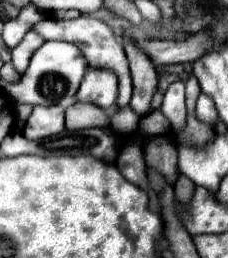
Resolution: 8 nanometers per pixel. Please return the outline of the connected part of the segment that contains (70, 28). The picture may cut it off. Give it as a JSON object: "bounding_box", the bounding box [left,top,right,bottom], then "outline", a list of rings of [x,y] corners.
{"bounding_box":[31,16,133,108],"outline":[[[79,16],[75,20],[53,20],[53,18],[43,18],[39,20],[37,24],[31,26],[33,32],[37,32],[39,36],[43,36],[45,40],[63,40],[63,42],[71,42],[75,44],[83,58],[87,60],[89,68],[107,68],[107,70],[113,70],[117,74],[117,80],[119,80],[119,96],[117,96],[117,104],[115,108],[125,108],[131,100],[131,90],[133,90],[133,84],[131,84],[131,74],[129,74],[129,64],[127,64],[127,56],[125,56],[125,50],[123,46],[119,46],[119,42],[115,40],[111,28],[93,18],[93,16]]]}

